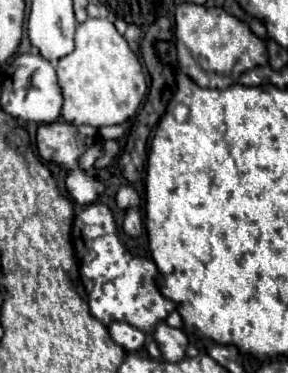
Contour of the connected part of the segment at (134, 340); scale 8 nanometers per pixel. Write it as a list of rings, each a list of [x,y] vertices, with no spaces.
[[[114,321],[108,325],[108,333],[110,337],[114,339],[114,343],[118,343],[124,351],[138,351],[144,341],[146,341],[146,333],[128,325],[128,323],[120,323],[120,321]]]

